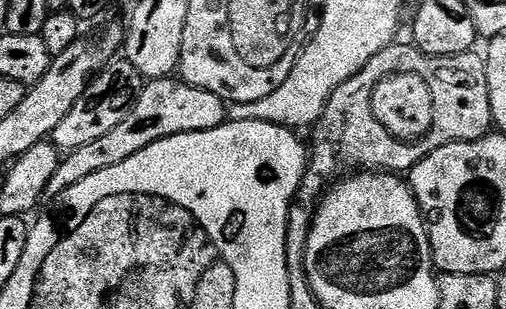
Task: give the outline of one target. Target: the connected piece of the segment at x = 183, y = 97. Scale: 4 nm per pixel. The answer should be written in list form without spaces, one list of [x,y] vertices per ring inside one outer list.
[[[176,76],[151,79],[138,96],[126,120],[122,120],[122,124],[118,124],[114,132],[106,132],[102,140],[93,140],[92,143],[65,153],[61,157],[54,176],[50,176],[50,184],[46,184],[44,198],[54,200],[62,192],[74,188],[78,180],[86,180],[86,176],[102,172],[102,168],[122,164],[122,160],[134,156],[139,150],[158,140],[186,132],[206,132],[210,128],[224,125],[227,118],[228,106],[224,99],[219,98],[214,92],[194,88]]]

